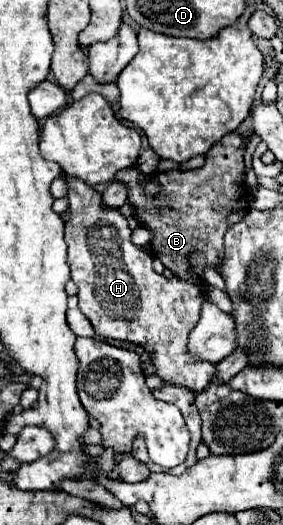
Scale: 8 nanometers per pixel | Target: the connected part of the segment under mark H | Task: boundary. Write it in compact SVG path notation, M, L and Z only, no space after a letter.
M66 178L68 184L68 200L70 200L70 218L66 220L66 244L68 244L68 266L72 270L72 280L78 284L80 292L80 310L92 322L94 330L102 338L132 342L142 346L152 356L154 374L162 378L166 384L184 386L192 392L204 390L216 374L216 364L208 360L198 360L188 354L188 334L196 326L200 318L202 292L194 282L182 282L180 278L166 280L162 274L152 270L152 256L144 248L136 248L130 240L132 230L128 228L128 220L118 210L102 210L102 198L92 188L86 186L78 178Z

